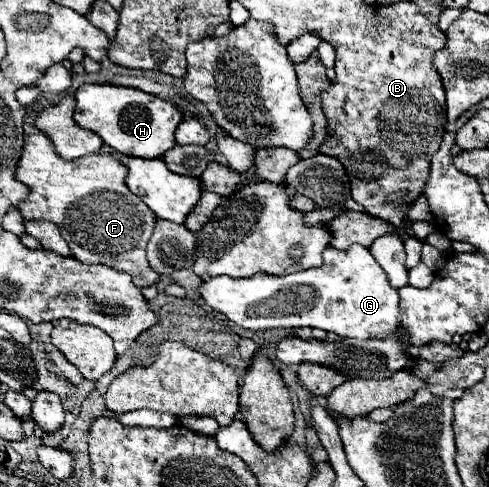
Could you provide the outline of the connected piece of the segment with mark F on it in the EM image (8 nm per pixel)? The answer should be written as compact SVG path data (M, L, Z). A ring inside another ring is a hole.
M35 132L33 136L25 138L25 146L23 146L23 154L17 166L17 180L25 182L31 190L29 198L25 202L21 202L17 208L23 214L23 218L27 220L47 220L57 224L57 228L61 230L61 236L67 240L73 258L77 258L83 264L105 264L109 268L127 272L133 282L143 288L143 286L151 286L155 282L159 282L159 274L149 266L147 256L145 256L145 246L147 240L151 238L151 232L155 228L155 214L143 204L143 200L139 200L139 196L135 196L127 184L125 184L125 176L127 176L127 166L111 154L87 154L79 160L63 160L57 152L55 152L55 144L51 144L51 140L47 140L47 136L43 136L43 132Z

